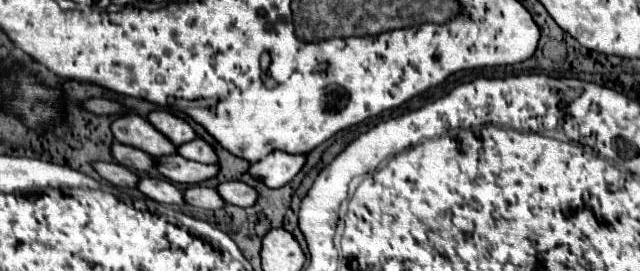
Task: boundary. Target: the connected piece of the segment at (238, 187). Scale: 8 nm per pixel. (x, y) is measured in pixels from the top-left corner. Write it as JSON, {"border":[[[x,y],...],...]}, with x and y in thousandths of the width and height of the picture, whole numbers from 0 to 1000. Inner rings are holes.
{"border":[[[350,672],[338,694],[344,708],[344,723],[356,745],[356,753],[366,753],[366,760],[397,760],[400,738],[403,738],[403,701],[381,679],[381,672]]]}

